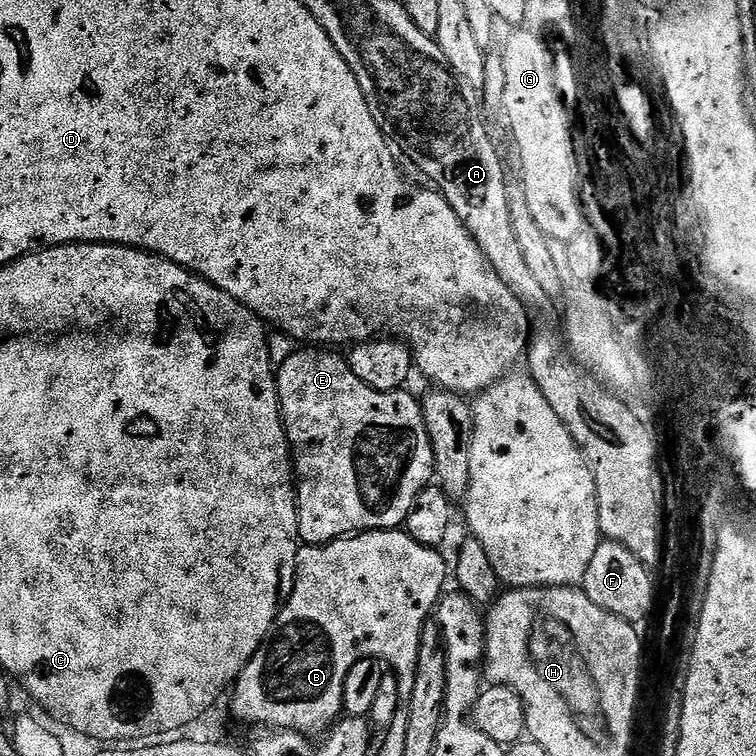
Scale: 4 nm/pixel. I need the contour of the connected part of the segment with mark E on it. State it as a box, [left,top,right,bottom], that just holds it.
[276,348,436,545]

